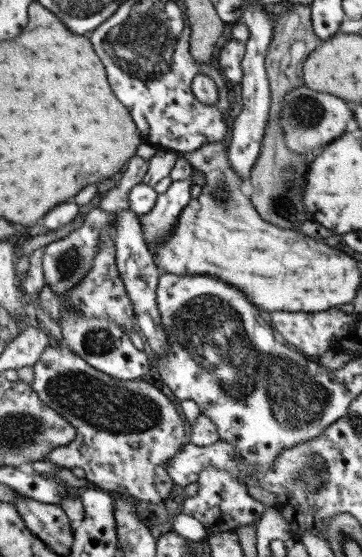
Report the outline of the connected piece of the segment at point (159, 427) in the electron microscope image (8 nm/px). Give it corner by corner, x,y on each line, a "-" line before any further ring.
48,346
31,367
33,382
29,388
75,428
72,443
53,449
41,461
81,468
87,482
111,494
116,491
137,501
165,506
173,483
164,463
177,454
185,437
183,421
173,403
147,379
121,381
101,374
64,346

